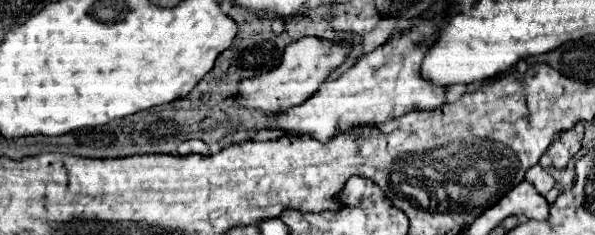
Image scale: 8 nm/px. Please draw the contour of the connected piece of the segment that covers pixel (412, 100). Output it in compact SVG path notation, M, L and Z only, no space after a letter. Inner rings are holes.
M422 19L416 27L404 33L394 33L384 45L362 55L344 75L326 81L316 95L302 105L272 113L272 129L288 135L308 135L320 143L328 143L336 133L348 133L348 129L362 125L372 125L384 133L392 133L392 129L398 127L398 119L406 113L428 111L444 105L446 87L438 87L420 77L420 65L436 37L438 25L434 19Z

